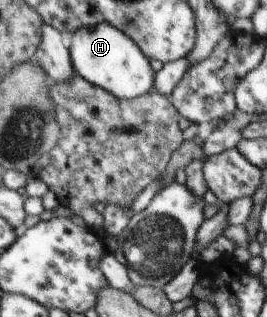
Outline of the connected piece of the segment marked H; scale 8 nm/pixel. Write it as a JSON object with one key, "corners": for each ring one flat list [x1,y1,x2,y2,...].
{"corners":[[96,23,94,27,82,27,73,33,69,49,71,62,76,74,112,93,117,99,132,99,154,89,156,73,150,59,142,49,120,29,112,24]]}

